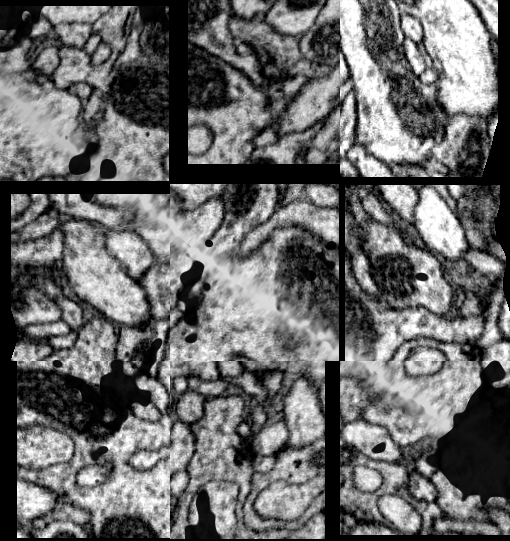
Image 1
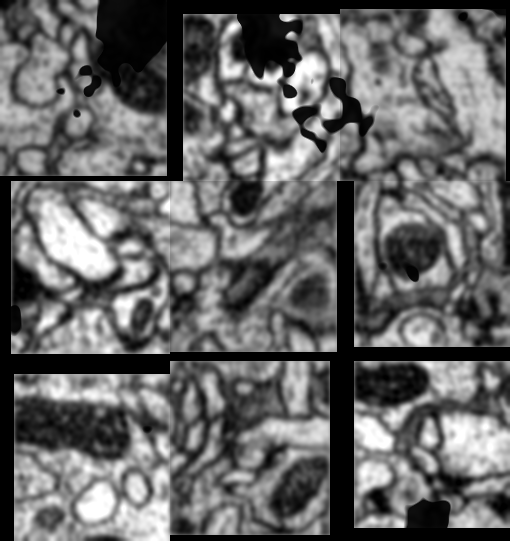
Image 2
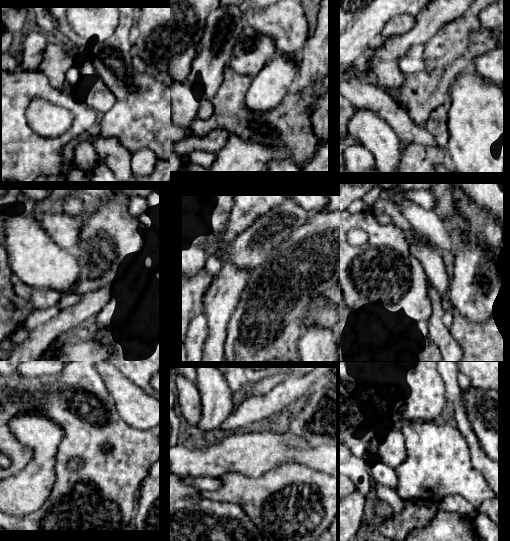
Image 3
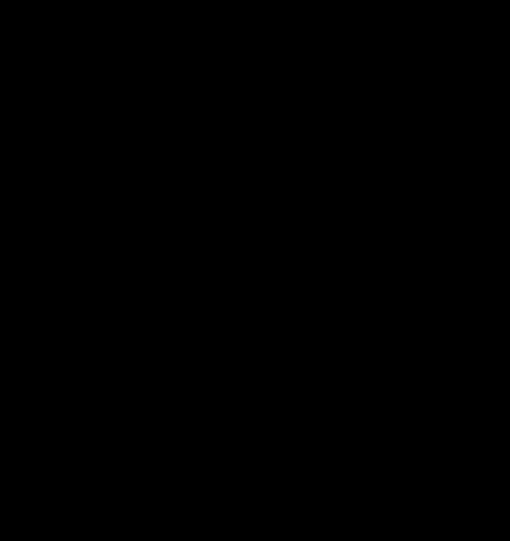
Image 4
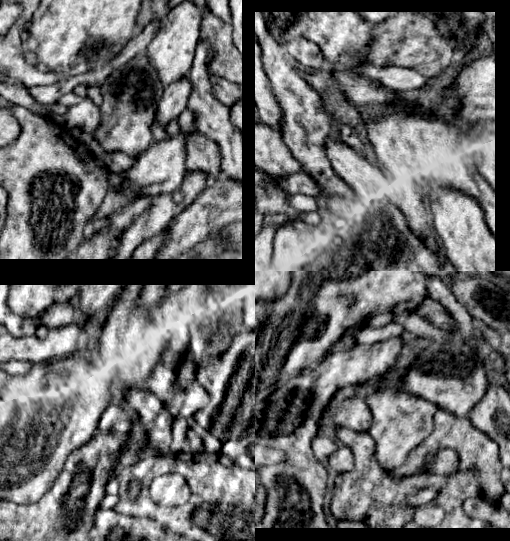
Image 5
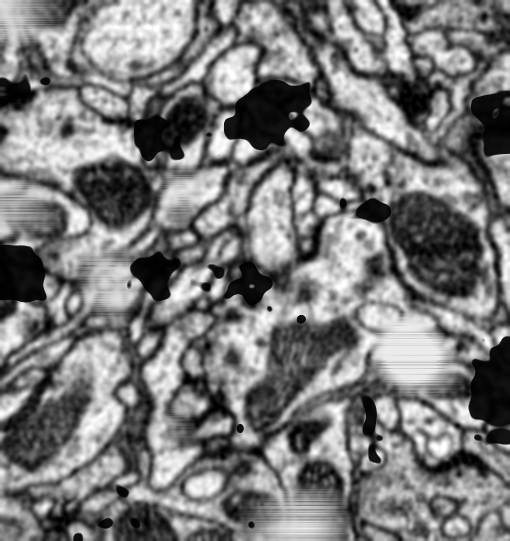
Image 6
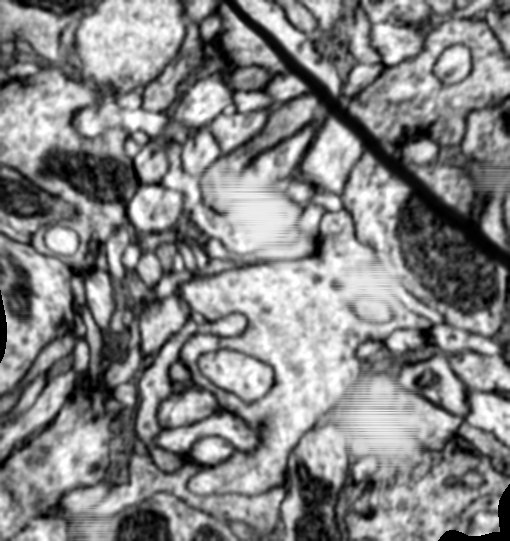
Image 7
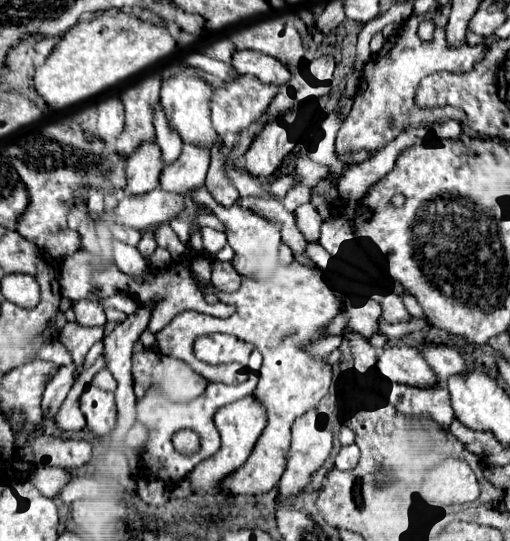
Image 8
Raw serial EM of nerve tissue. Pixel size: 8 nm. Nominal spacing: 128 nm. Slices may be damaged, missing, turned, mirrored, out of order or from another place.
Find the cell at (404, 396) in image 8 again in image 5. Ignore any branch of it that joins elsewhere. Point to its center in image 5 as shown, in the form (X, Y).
(402, 425)

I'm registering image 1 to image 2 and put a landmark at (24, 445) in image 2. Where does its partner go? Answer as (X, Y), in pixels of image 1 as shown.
(36, 418)

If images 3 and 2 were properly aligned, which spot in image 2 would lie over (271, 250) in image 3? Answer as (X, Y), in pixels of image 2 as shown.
(263, 227)

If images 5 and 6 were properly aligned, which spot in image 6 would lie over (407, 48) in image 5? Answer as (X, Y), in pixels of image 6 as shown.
(474, 25)

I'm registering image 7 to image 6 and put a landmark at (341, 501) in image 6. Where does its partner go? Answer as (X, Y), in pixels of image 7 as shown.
(341, 517)

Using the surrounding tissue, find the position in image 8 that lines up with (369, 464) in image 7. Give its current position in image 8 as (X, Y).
(361, 457)

